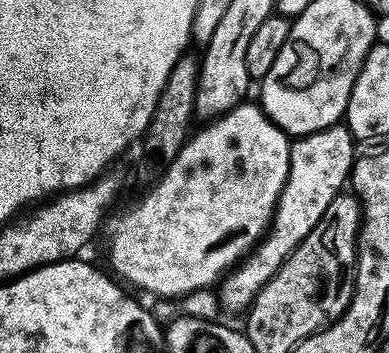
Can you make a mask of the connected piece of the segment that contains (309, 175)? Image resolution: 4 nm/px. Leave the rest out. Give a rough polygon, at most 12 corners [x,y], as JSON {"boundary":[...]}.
{"boundary":[[344,124],[302,134],[265,237],[221,279],[248,311],[353,172]]}

